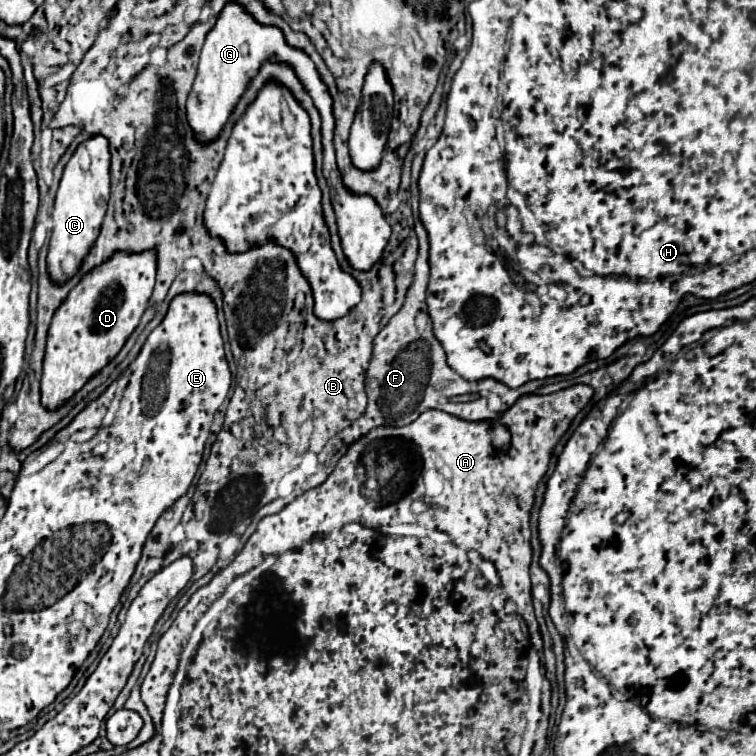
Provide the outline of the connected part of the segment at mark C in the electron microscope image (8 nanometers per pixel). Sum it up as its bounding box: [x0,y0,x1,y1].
[48,135,110,283]

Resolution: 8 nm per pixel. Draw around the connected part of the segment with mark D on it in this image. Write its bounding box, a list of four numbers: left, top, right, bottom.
[42,249,156,409]

